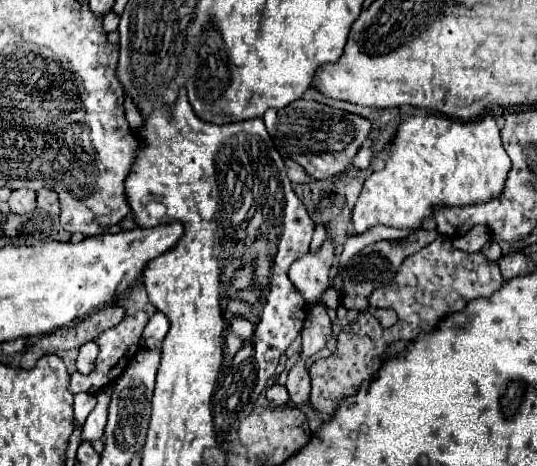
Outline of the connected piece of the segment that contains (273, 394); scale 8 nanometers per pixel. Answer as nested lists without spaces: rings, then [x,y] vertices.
[[[273,384],[271,388],[267,388],[265,396],[271,402],[271,406],[285,406],[289,402],[289,394],[287,394],[285,386],[279,386],[279,384]]]

